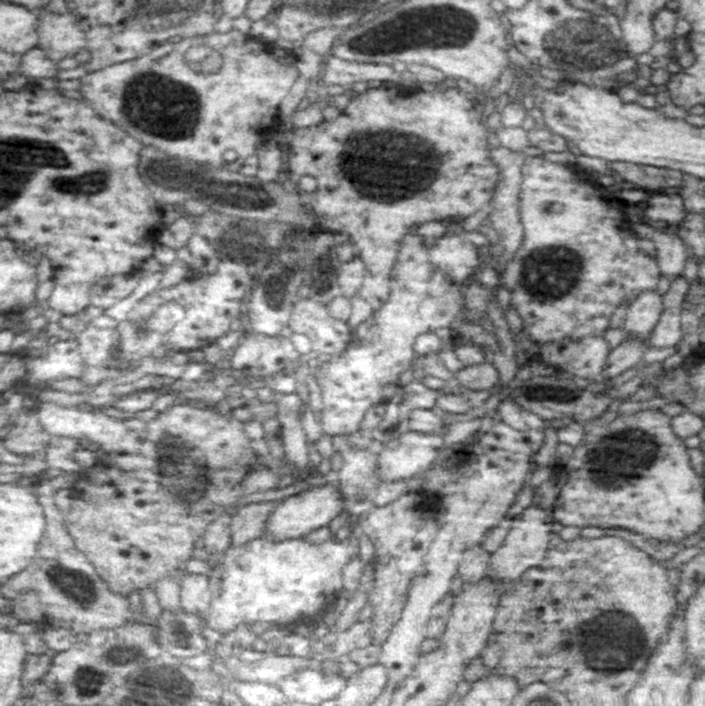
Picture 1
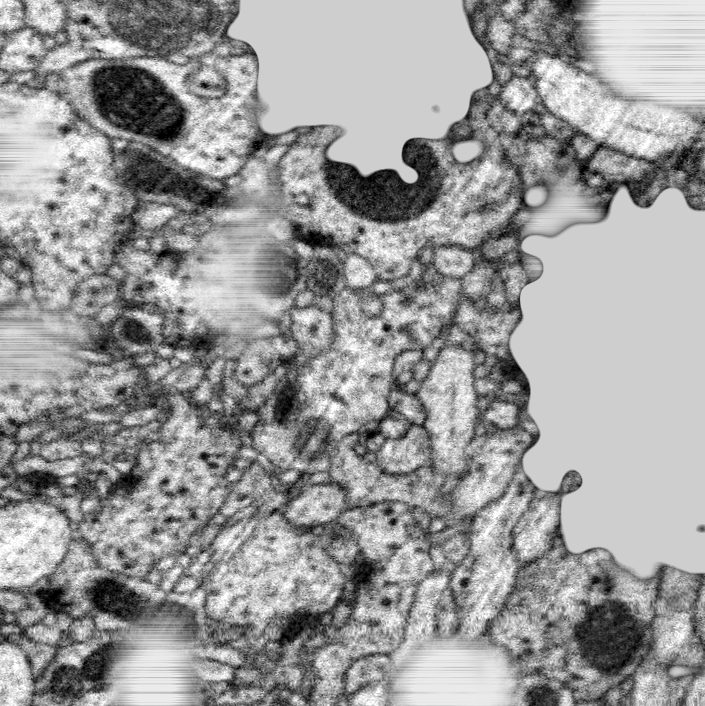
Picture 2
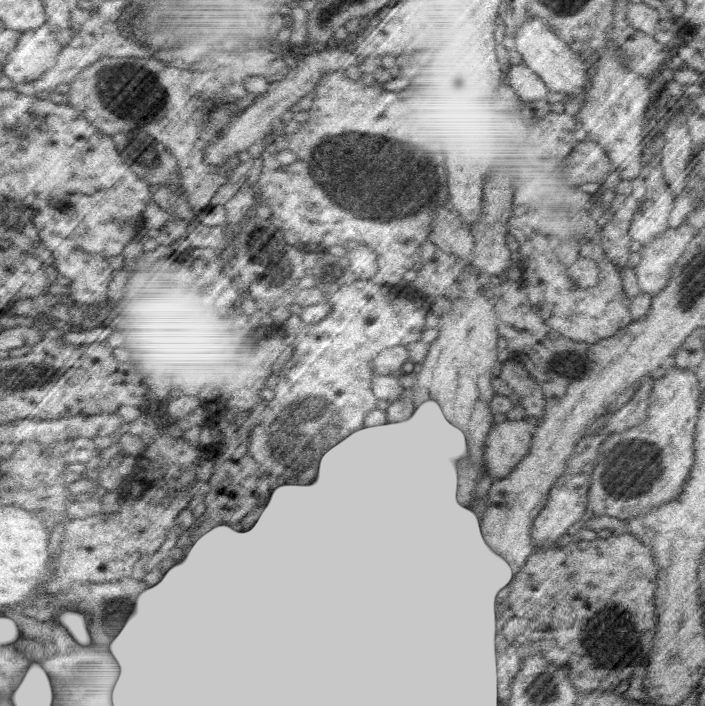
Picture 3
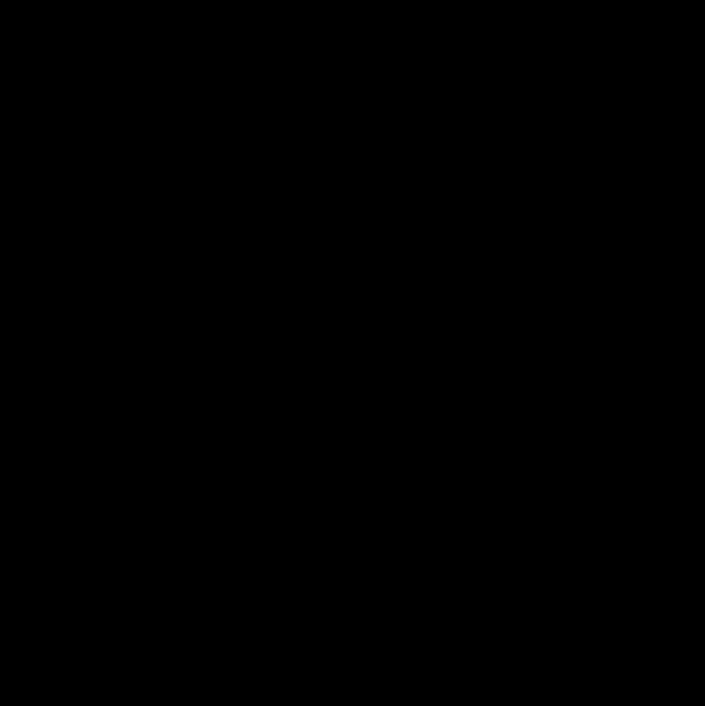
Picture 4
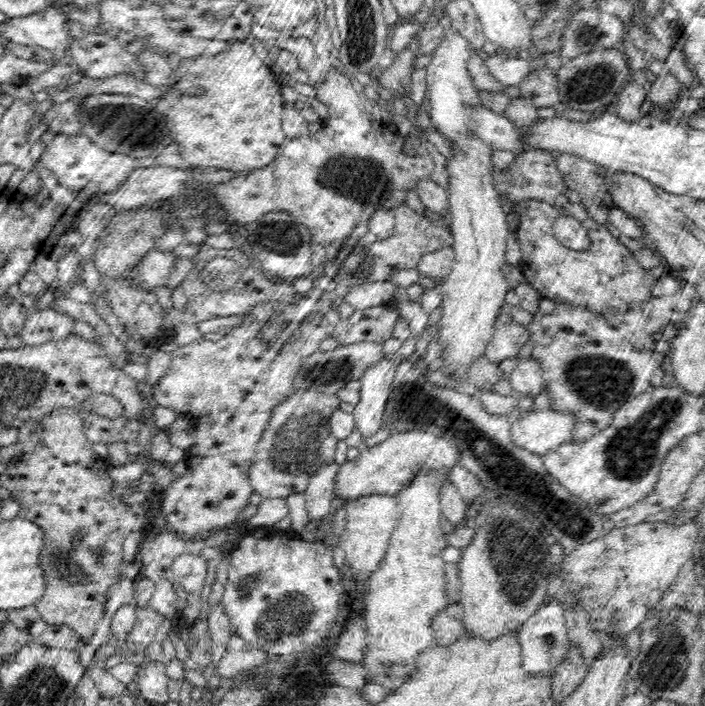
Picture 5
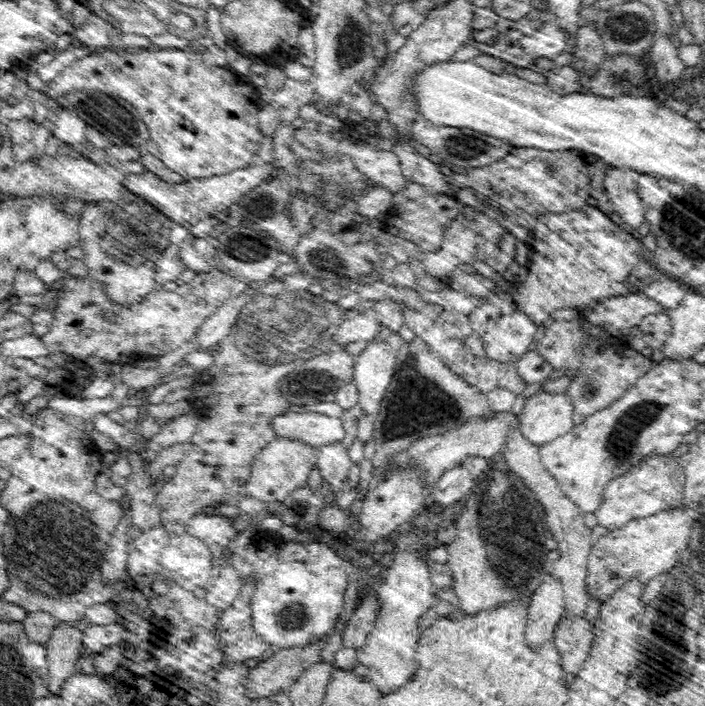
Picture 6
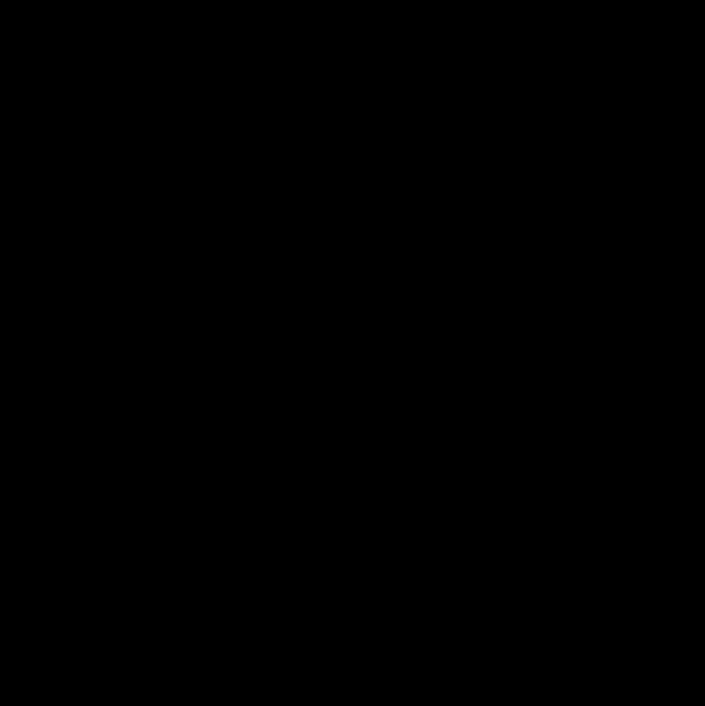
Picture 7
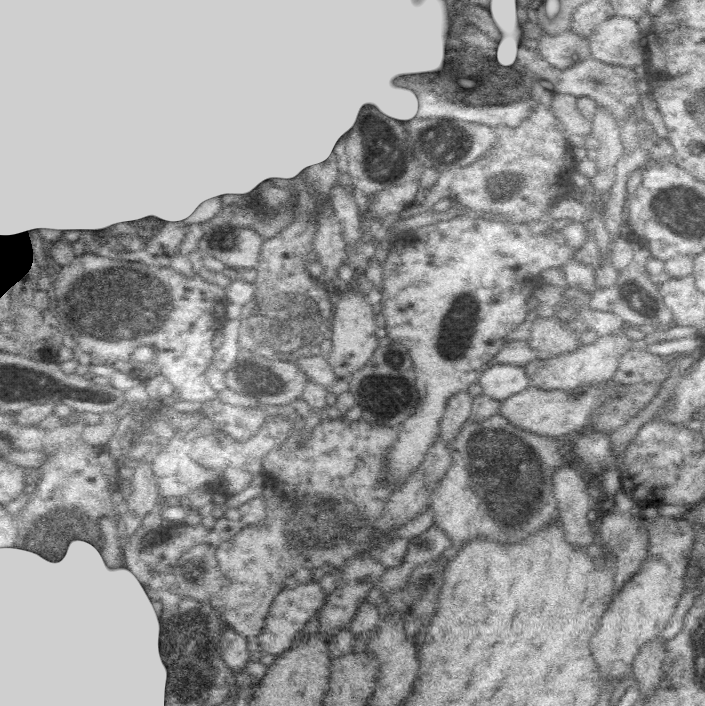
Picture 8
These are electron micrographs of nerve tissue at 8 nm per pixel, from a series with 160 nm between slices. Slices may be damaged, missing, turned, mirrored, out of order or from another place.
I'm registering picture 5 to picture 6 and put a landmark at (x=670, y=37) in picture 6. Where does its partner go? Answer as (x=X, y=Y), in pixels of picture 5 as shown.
(x=628, y=49)

